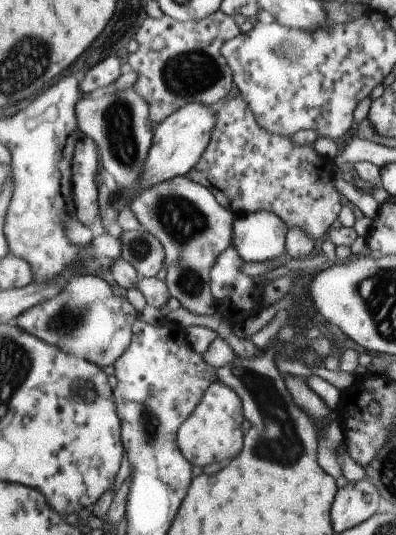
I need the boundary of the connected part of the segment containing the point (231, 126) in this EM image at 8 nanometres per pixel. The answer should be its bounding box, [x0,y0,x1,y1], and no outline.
[185,96,345,241]

